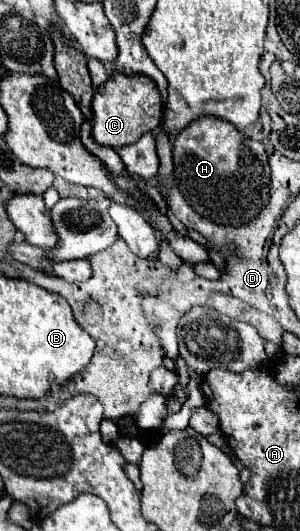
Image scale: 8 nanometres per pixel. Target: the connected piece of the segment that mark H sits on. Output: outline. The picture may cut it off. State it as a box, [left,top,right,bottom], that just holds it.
[173,116,269,225]

